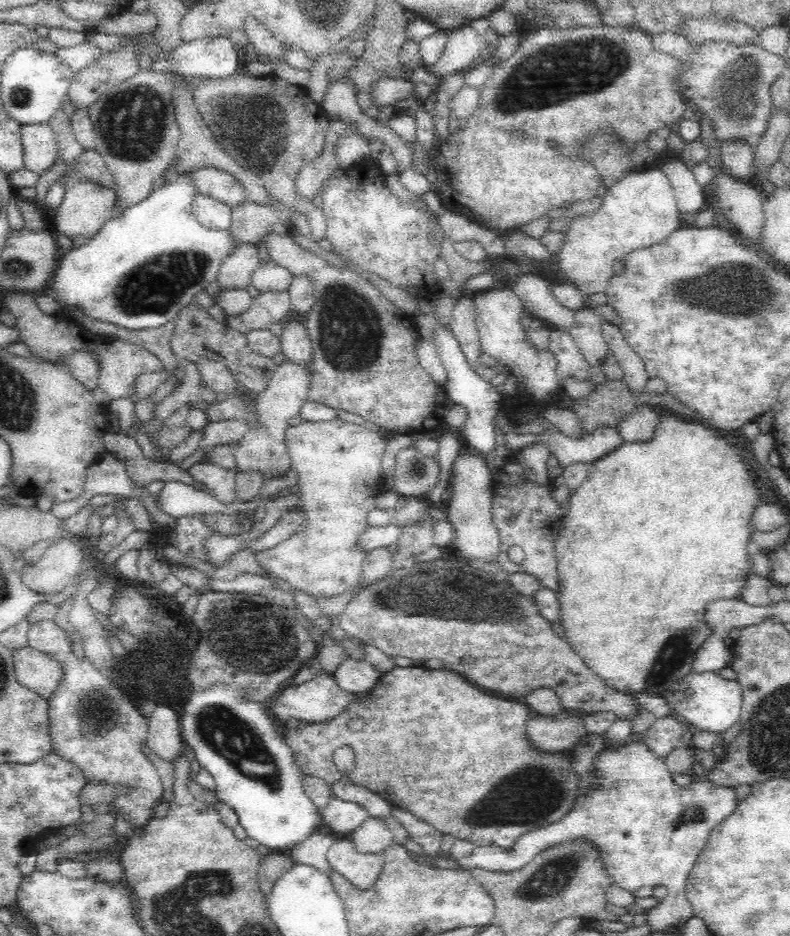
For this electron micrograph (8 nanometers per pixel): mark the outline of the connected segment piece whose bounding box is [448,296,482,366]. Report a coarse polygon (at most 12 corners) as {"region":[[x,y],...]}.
{"region":[[474,296],[456,302],[448,326],[470,366],[482,356]]}

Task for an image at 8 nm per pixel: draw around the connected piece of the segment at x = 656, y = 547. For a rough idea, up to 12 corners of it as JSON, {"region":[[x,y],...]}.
{"region":[[662,416],[570,496],[556,622],[608,688],[666,696],[736,598],[762,502]]}

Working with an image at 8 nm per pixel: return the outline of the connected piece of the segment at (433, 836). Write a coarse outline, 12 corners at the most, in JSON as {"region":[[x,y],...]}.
{"region":[[392,806],[406,838],[428,856],[444,856],[444,834],[410,812]]}

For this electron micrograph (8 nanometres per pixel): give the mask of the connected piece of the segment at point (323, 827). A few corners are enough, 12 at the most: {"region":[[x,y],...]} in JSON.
{"region":[[332,796],[318,810],[318,832],[336,840],[356,832],[368,812]]}

